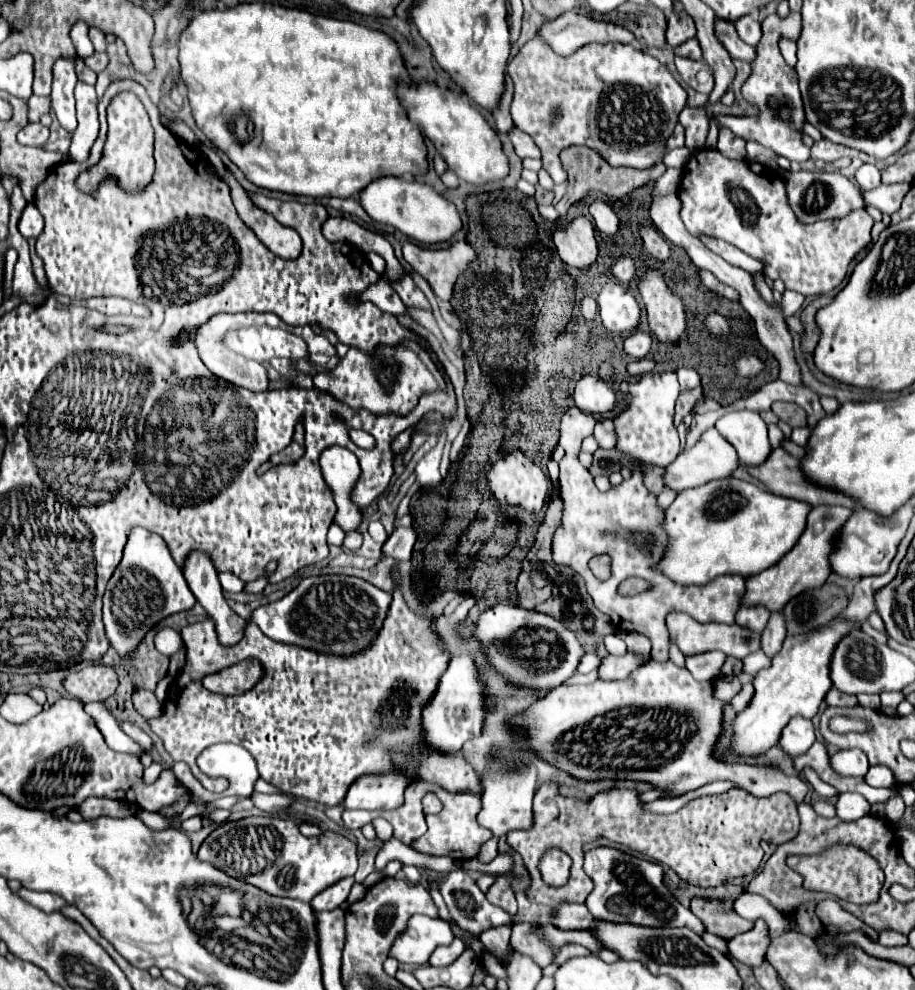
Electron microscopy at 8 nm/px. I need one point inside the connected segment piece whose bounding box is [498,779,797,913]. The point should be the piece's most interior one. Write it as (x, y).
(712, 838)

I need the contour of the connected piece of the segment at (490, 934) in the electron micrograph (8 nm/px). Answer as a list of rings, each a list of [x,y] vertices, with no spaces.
[[[511,925],[505,927],[493,927],[485,933],[479,935],[481,943],[487,947],[487,951],[491,951],[495,957],[499,957],[501,961],[507,957],[509,951],[509,937],[511,937]]]

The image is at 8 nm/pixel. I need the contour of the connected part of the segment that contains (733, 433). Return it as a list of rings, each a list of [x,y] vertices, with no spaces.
[[[733,411],[721,417],[715,425],[719,433],[737,449],[739,461],[745,467],[759,467],[771,453],[767,425],[755,411]]]

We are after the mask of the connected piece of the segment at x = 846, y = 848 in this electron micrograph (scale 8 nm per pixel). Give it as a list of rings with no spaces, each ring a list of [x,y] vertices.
[[[833,843],[823,853],[817,853],[817,855],[789,855],[787,865],[803,875],[805,889],[831,893],[837,899],[843,899],[843,901],[849,901],[855,905],[875,903],[879,899],[879,891],[885,883],[885,873],[879,867],[877,859],[855,845]]]

